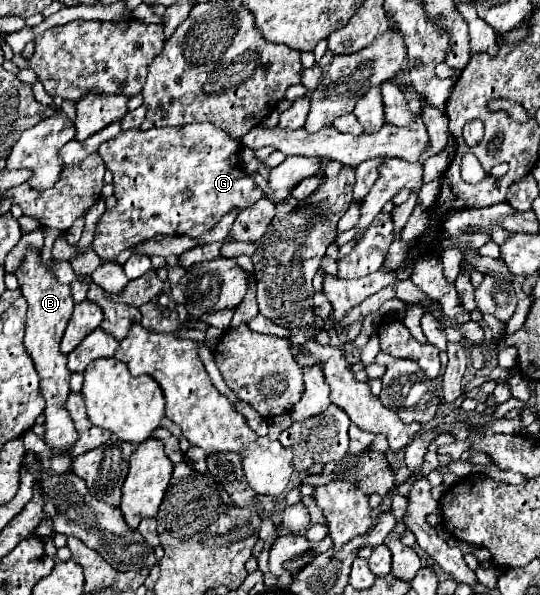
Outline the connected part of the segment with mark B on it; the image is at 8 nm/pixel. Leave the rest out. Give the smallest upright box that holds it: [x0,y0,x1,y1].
[16,247,76,471]

